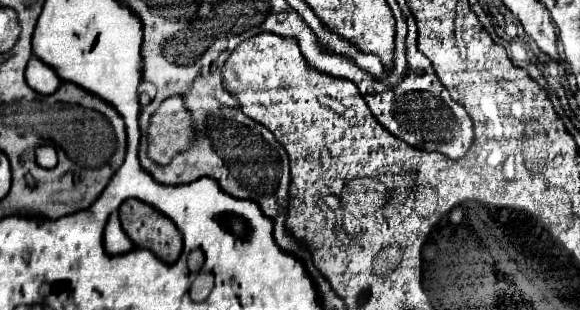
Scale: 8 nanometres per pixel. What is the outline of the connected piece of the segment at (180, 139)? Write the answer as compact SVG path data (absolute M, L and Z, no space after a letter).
M182 95L172 96L160 105L152 115L148 155L160 165L168 165L178 153L190 149L196 133L192 125L192 113L185 109Z

